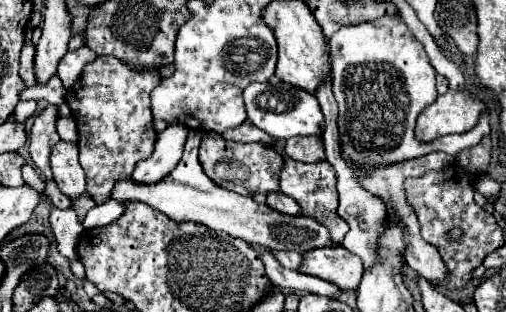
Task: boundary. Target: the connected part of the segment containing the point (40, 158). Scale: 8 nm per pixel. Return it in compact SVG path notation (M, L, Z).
M48 105L40 115L36 115L30 131L30 157L36 163L36 167L42 171L46 181L52 181L50 153L52 147L60 141L56 133L56 121L58 121L58 107Z

